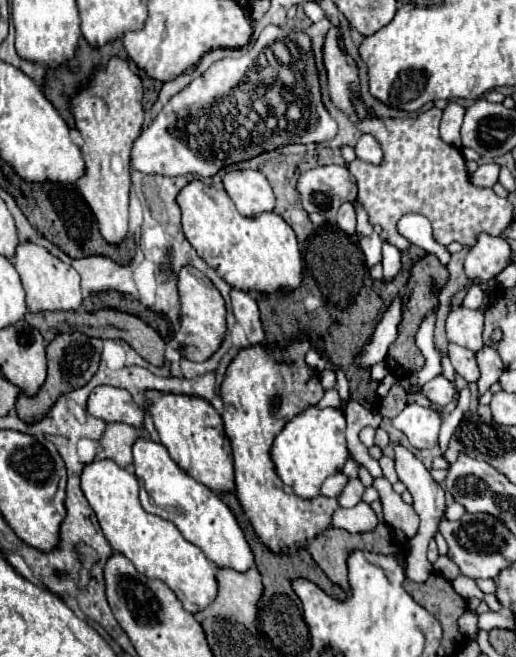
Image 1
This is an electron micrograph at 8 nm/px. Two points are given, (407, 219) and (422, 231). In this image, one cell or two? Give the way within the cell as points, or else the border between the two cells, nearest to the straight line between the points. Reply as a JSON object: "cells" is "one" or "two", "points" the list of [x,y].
{"cells":"one","points":[[417,223]]}

